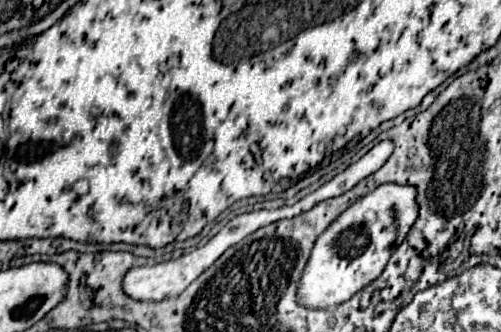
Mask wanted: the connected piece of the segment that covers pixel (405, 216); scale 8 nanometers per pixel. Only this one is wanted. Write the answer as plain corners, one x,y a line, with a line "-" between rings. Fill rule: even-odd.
382,184
346,208
314,242
302,272
296,298
304,308
334,308
376,280
386,268
392,250
418,218
416,188

